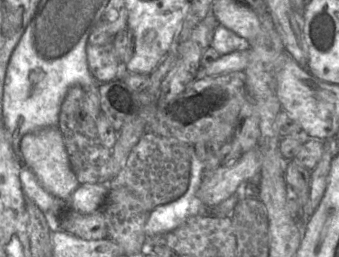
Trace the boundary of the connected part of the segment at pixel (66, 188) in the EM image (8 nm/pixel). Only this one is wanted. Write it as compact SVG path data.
M58 126L46 127L25 134L20 141L20 152L23 164L35 174L42 187L61 201L66 201L80 186L71 167Z

